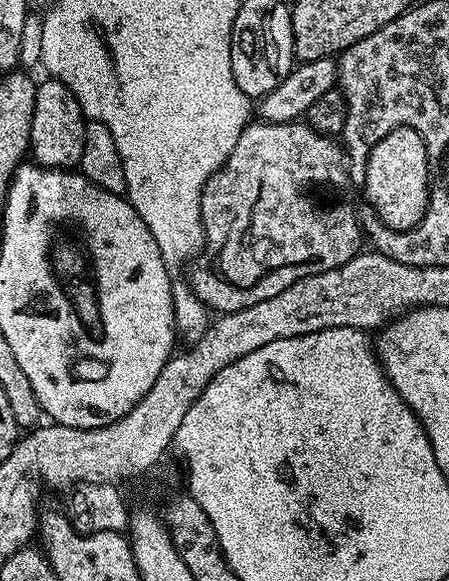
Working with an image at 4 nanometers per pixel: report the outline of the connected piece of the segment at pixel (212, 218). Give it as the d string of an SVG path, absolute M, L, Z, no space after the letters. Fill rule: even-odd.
M262 120L252 121L243 131L237 140L237 148L233 148L233 152L229 156L229 160L215 173L210 180L205 184L203 195L201 196L201 220L203 221L203 241L205 249L200 253L199 257L190 263L189 271L191 270L191 278L189 277L189 290L193 295L196 294L200 298L202 305L208 311L218 312L219 314L232 314L241 308L249 308L253 304L261 304L261 300L269 300L273 296L277 296L277 292L285 292L285 288L289 288L289 284L297 284L297 280L301 280L305 276L313 276L317 272L329 272L333 268L337 268L341 264L345 264L349 259L354 258L356 254L360 253L362 242L365 242L365 230L361 225L361 218L359 222L359 214L355 211L355 202L351 199L351 178L347 175L347 170L343 167L343 154L338 141L332 140L326 134L318 134L311 126L308 126L306 121L296 120L293 122L264 122Z

